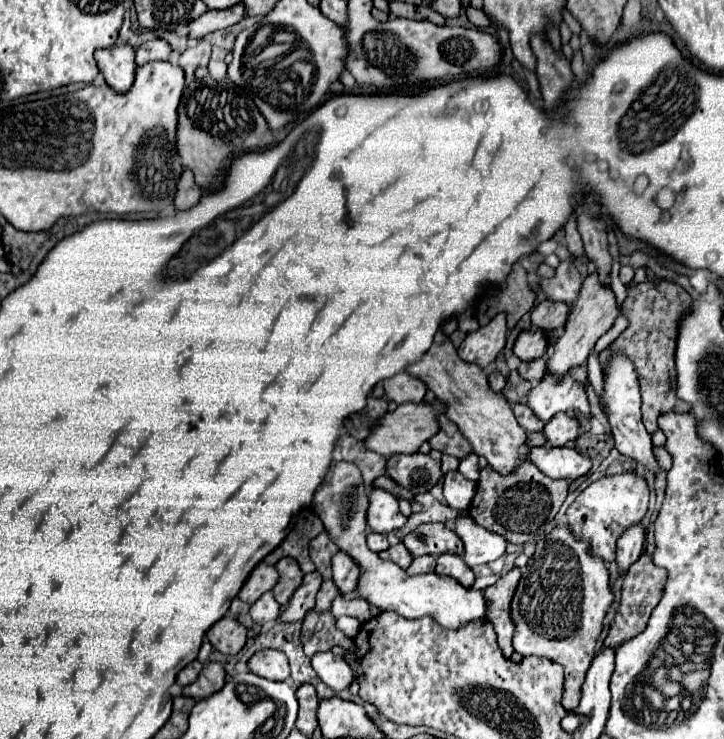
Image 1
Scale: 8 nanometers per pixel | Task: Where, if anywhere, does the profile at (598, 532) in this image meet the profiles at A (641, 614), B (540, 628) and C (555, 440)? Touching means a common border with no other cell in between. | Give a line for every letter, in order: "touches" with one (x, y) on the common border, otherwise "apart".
A: apart
B: touches (584, 541)
C: apart

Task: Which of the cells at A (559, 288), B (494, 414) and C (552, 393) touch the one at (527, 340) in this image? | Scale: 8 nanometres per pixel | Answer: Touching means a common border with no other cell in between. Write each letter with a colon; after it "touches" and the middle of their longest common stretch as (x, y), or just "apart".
A: apart
B: apart
C: apart

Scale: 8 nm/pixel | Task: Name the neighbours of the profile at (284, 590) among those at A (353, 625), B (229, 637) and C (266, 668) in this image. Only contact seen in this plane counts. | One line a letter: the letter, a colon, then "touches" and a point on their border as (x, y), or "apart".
A: apart
B: apart
C: apart

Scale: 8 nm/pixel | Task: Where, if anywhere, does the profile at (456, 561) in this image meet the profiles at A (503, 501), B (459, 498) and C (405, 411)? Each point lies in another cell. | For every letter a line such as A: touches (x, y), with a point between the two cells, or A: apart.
A: apart
B: apart
C: apart

